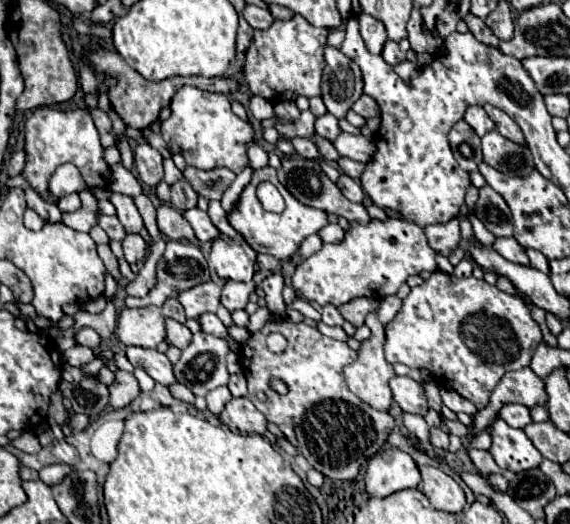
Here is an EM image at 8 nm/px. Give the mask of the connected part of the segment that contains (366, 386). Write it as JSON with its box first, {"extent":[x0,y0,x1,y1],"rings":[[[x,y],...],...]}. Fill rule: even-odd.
{"extent":[343,311,395,411],"rings":[[[376,311],[367,315],[365,324],[371,330],[371,339],[367,339],[367,341],[361,343],[357,361],[351,363],[351,365],[347,365],[347,367],[343,369],[343,373],[345,373],[345,379],[347,379],[349,389],[351,389],[359,399],[363,399],[365,403],[369,403],[369,405],[371,405],[373,409],[377,409],[377,411],[389,411],[391,401],[393,401],[393,399],[391,399],[391,389],[389,389],[389,379],[395,375],[395,371],[393,371],[393,367],[391,367],[391,365],[385,361],[385,357],[383,357],[383,345],[385,342],[384,325],[379,323]]]}

